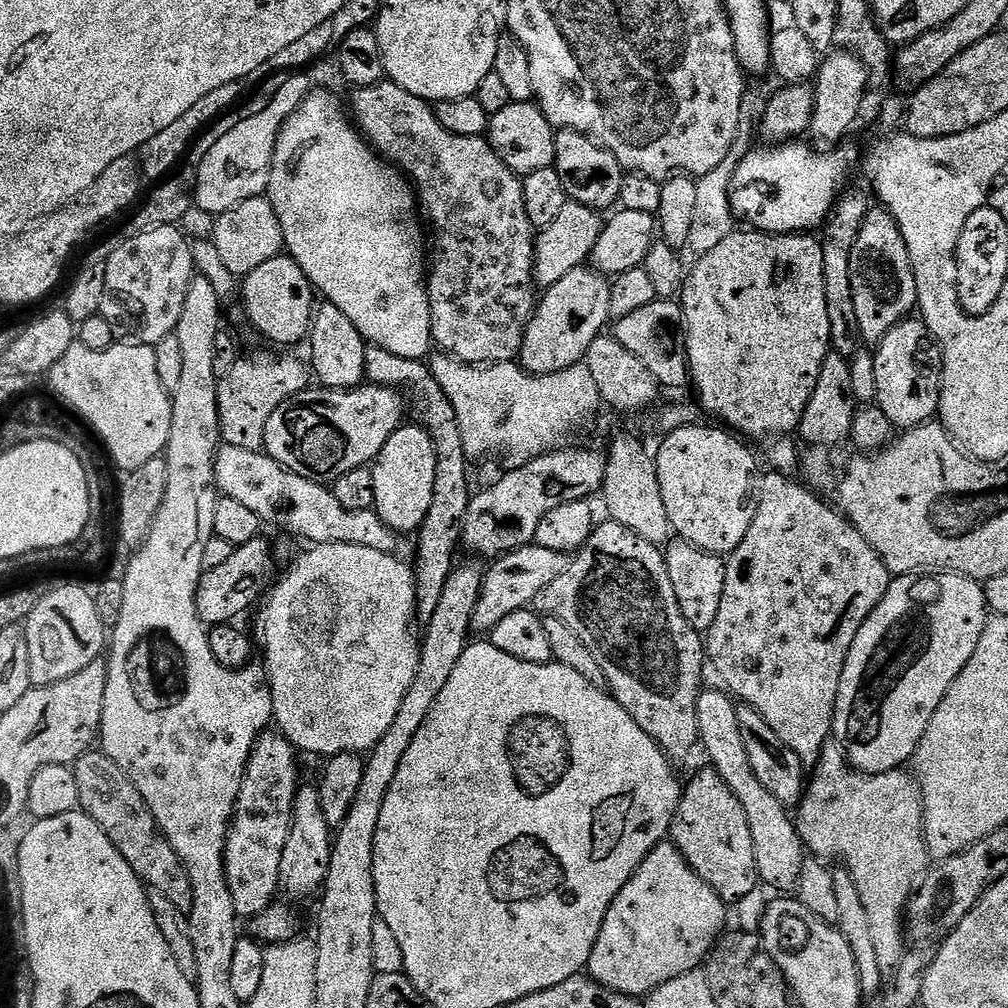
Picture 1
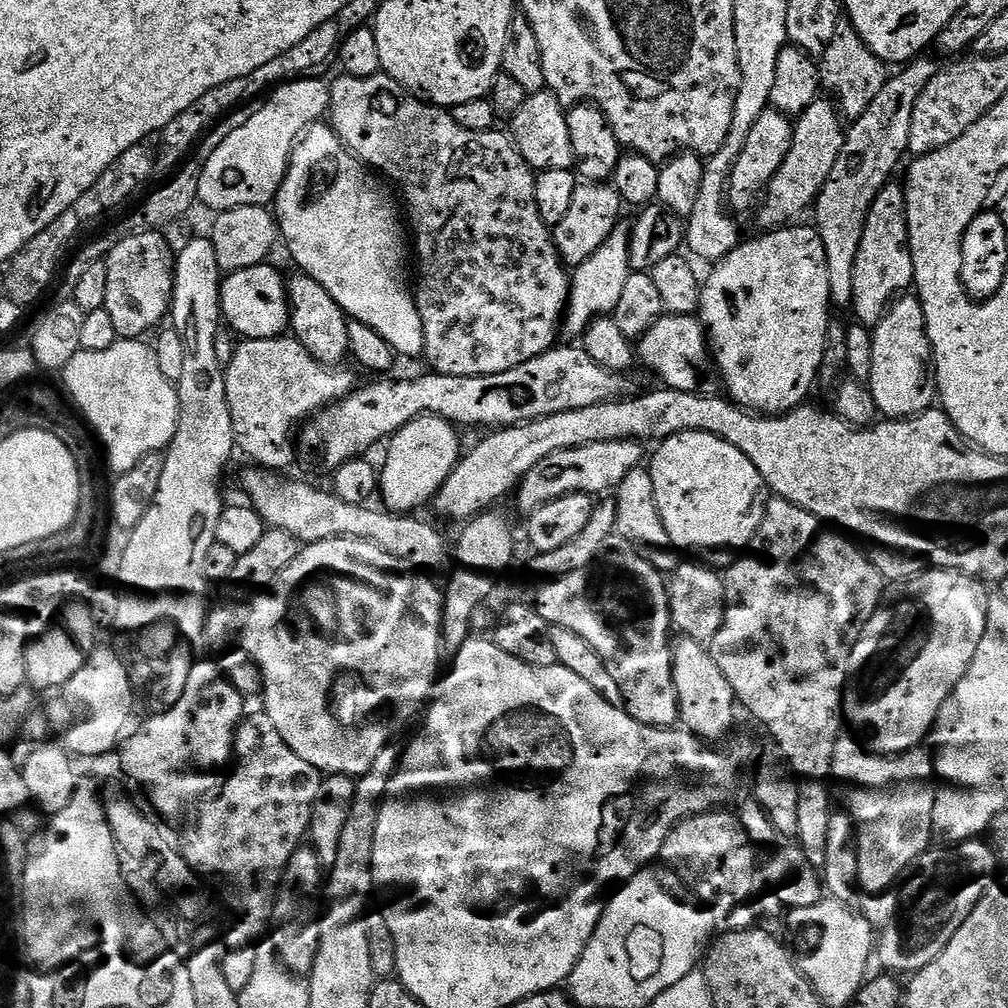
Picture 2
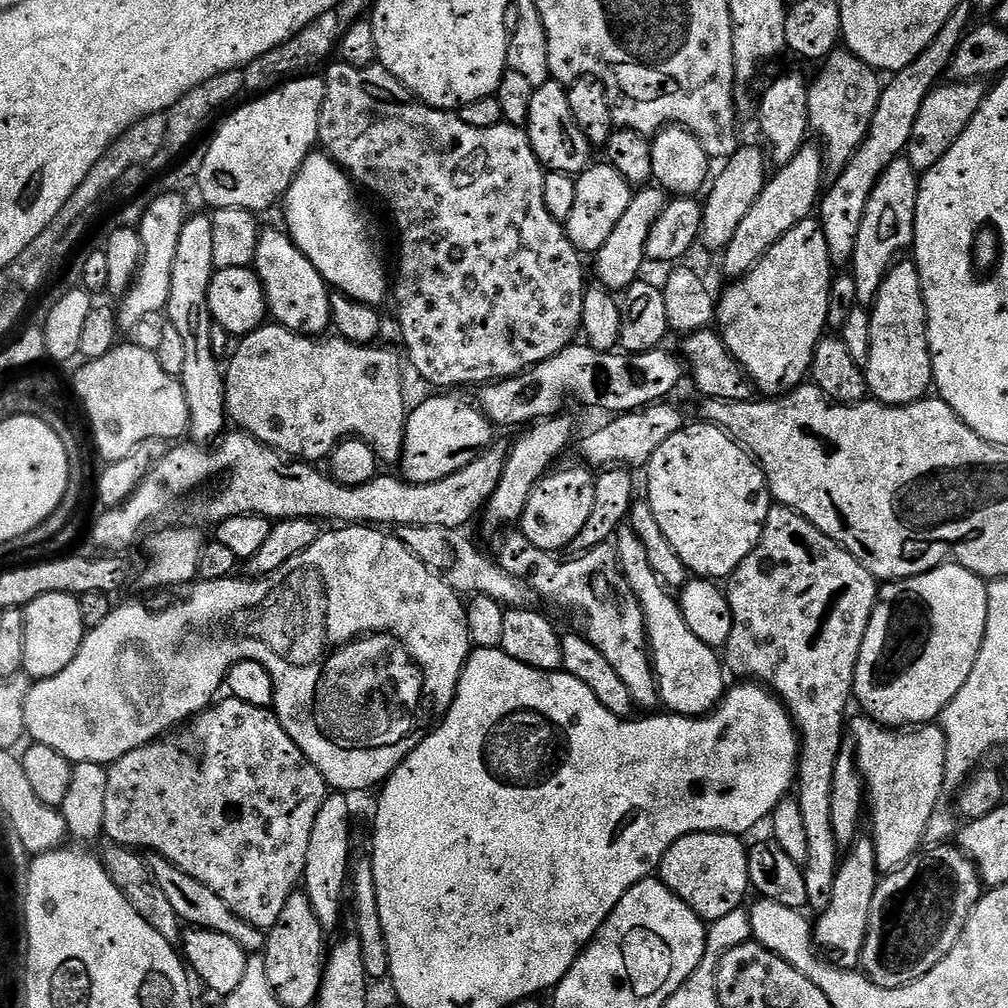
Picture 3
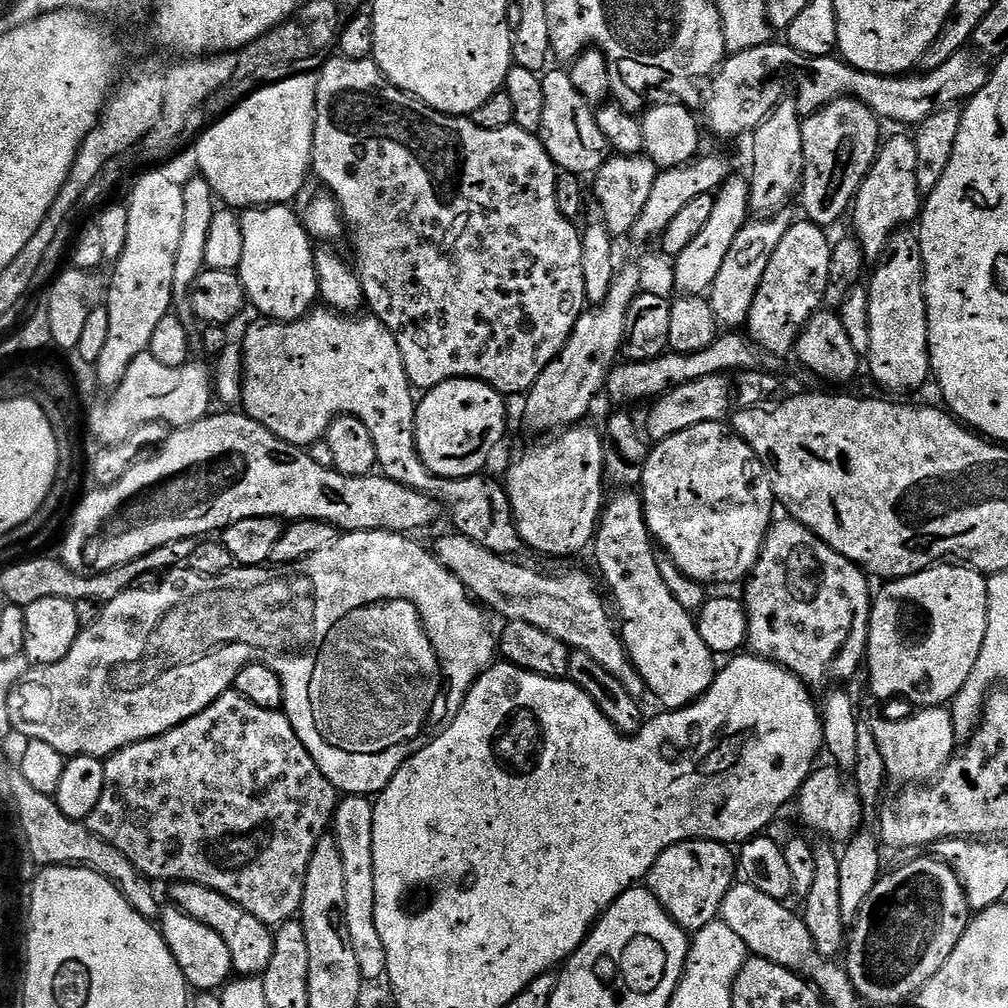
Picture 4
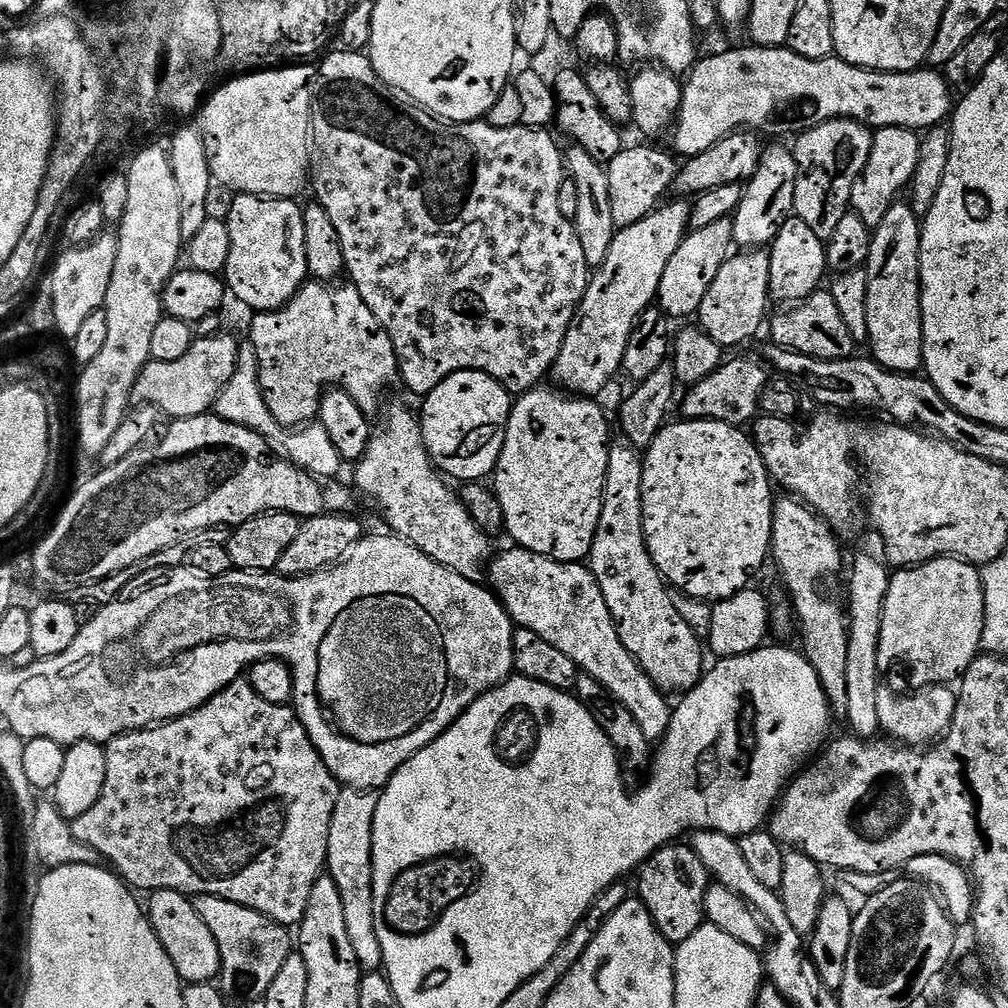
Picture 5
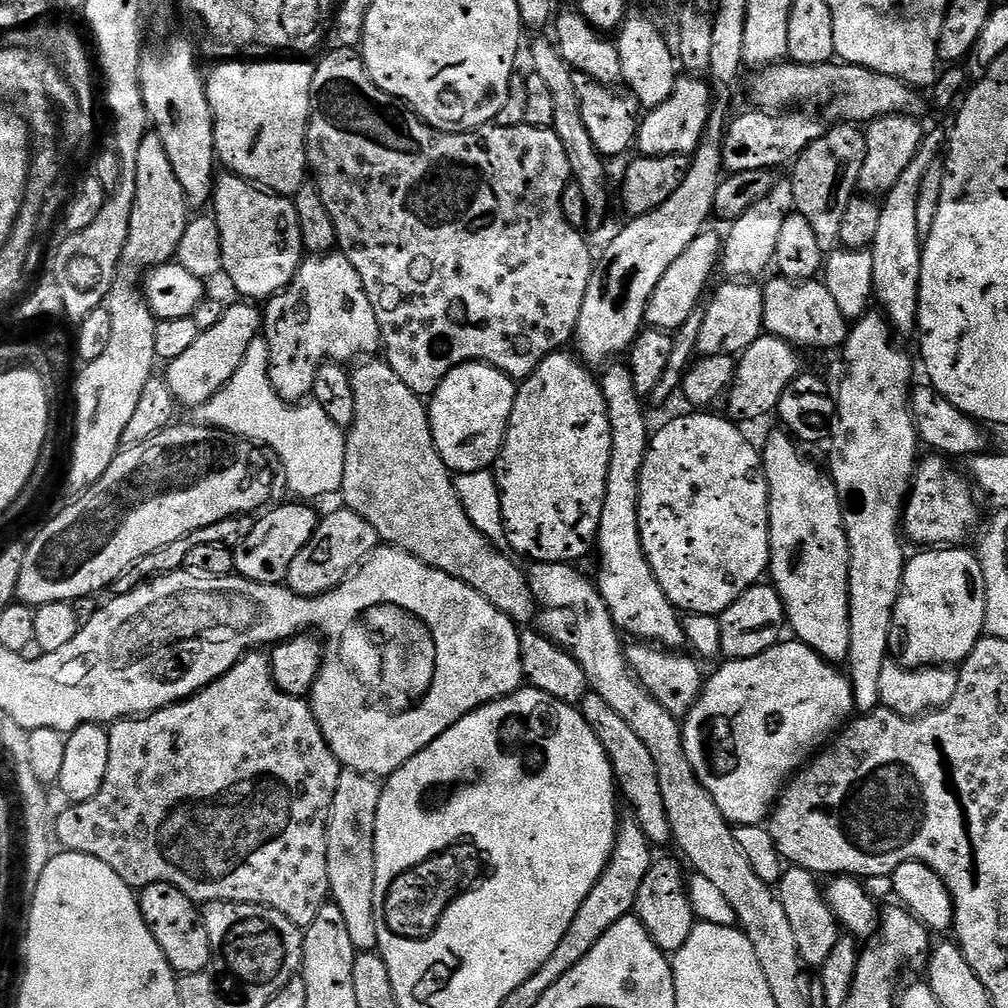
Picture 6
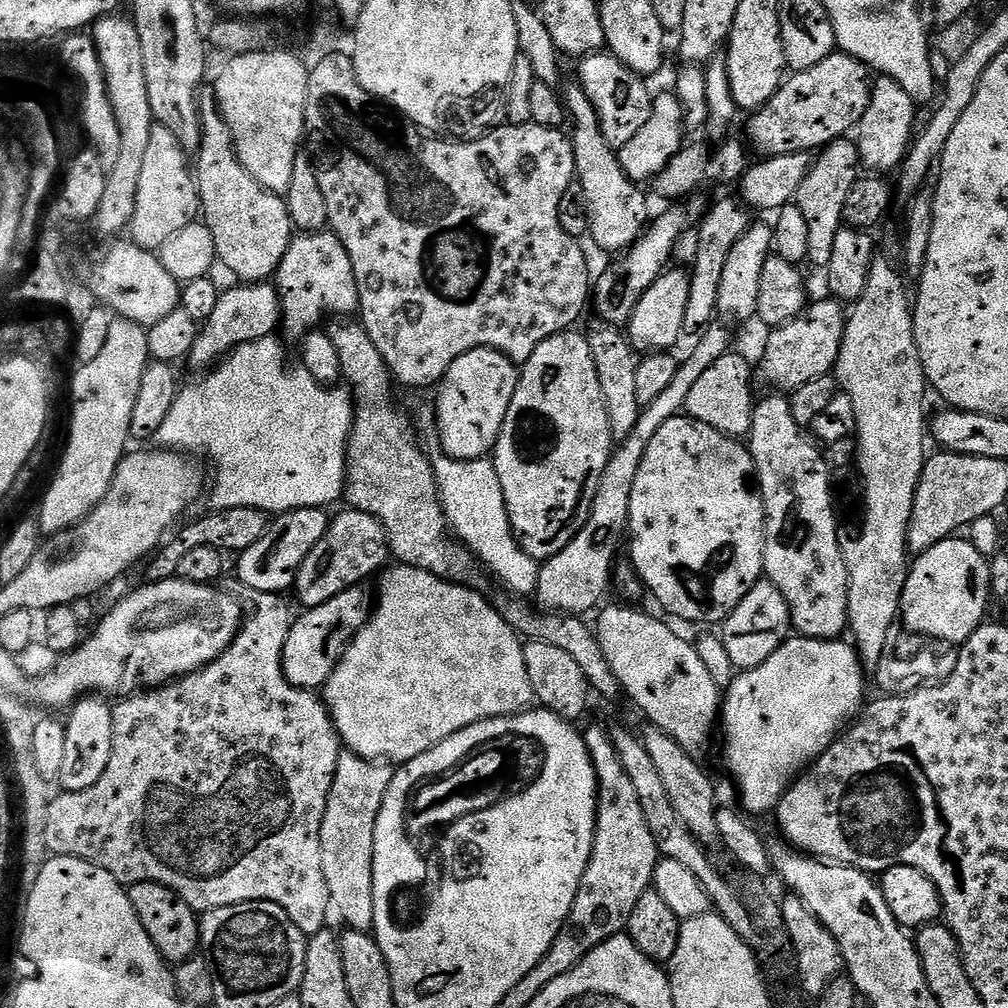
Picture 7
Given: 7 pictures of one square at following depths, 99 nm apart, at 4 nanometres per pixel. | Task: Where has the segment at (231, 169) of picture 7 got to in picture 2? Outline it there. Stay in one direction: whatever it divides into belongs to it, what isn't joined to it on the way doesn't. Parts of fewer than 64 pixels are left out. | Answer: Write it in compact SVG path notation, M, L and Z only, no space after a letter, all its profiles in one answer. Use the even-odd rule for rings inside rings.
M303 274L288 276L288 319L290 332L295 339L299 340L302 347L318 361L319 364L340 366L345 363L350 346L350 334L348 322L350 317L344 313L342 306L326 294L326 290L314 278Z

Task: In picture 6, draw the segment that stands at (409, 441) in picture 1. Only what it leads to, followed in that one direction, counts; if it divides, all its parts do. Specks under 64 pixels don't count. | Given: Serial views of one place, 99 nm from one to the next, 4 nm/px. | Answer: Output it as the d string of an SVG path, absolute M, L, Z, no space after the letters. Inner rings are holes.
M463 364L446 374L430 397L428 417L436 449L449 472L471 474L495 465L514 410L517 387L517 381L488 364Z

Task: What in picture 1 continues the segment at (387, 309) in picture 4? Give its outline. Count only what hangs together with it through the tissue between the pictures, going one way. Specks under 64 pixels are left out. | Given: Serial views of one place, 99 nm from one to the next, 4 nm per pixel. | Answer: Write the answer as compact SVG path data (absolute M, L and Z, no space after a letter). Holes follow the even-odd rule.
M381 82L374 86L366 86L365 88L355 89L351 93L352 108L350 104L350 116L354 121L357 129L362 133L365 140L376 149L379 155L383 156L389 164L400 169L405 176L408 177L418 201L419 211L422 213L423 219L426 221L427 227L430 229L430 271L426 276L426 283L428 286L428 301L430 302L430 322L432 323L432 343L443 355L452 356L455 360L460 360L464 364L507 364L515 361L520 355L520 347L524 341L524 332L528 328L529 322L532 320L532 313L536 311L538 303L538 285L536 283L536 232L530 218L527 217L526 202L523 201L524 181L516 173L510 170L510 166L506 166L506 162L502 162L502 158L498 158L498 154L492 149L492 145L488 143L484 136L475 136L474 138L466 138L462 134L450 134L450 130L446 130L446 126L442 126L442 122L438 122L433 105L429 101L418 98L414 94L410 94L406 90L402 90L402 86L391 82Z

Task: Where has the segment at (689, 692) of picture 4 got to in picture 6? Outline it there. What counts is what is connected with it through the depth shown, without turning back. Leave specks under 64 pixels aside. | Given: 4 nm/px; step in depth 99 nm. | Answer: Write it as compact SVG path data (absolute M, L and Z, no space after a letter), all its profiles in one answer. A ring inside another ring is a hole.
M609 363L601 372L604 373L599 373L598 383L610 418L612 449L610 450L610 466L606 478L606 498L602 506L600 529L596 531L594 541L595 551L597 553L600 551L600 573L594 576L594 583L599 588L600 596L610 610L610 618L615 622L617 629L621 633L627 634L629 632L632 638L639 638L641 641L651 642L653 645L663 646L669 650L680 650L686 644L681 613L670 602L670 598L666 598L662 586L658 586L658 578L654 578L652 567L644 556L642 538L638 530L640 471L648 453L648 441L650 439L648 416L644 413L645 401L640 397L638 390L634 386L632 371L628 369L627 363Z

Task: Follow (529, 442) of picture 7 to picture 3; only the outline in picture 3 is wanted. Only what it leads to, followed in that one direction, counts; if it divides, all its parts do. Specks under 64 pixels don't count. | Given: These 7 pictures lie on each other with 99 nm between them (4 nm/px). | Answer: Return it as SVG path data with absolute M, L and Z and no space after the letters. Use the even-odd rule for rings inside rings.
M579 467L564 468L561 472L549 471L530 494L530 502L526 502L526 510L518 521L518 528L534 546L556 554L561 551L559 548L567 549L572 540L582 534L582 526L586 526L590 509L594 506L596 476L587 467Z

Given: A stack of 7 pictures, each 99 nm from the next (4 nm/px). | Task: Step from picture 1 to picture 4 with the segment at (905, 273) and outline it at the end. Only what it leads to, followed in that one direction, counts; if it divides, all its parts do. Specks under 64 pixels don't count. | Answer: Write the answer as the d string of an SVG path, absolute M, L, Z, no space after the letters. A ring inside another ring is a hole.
M892 136L883 141L872 163L872 169L864 177L856 191L850 221L856 229L854 235L860 241L865 261L879 261L888 239L895 232L917 219L922 207L922 193L918 186L918 150L915 139L908 136Z

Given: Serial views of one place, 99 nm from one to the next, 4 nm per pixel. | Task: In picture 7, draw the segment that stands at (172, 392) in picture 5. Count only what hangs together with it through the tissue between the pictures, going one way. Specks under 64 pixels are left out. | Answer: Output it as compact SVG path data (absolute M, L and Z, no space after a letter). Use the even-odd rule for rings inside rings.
M240 282L235 286L237 288L232 288L229 292L221 291L218 307L209 320L203 321L194 342L190 364L196 368L204 368L200 370L211 369L238 346L273 335L281 323L280 296L271 283Z

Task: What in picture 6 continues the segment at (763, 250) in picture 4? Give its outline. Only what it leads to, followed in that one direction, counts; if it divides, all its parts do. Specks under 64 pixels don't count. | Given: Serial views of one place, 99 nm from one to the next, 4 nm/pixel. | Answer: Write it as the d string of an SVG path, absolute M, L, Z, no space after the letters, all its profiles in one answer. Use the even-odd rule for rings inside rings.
M724 282L704 308L702 334L696 343L697 353L706 356L739 357L764 332L764 290L756 282Z

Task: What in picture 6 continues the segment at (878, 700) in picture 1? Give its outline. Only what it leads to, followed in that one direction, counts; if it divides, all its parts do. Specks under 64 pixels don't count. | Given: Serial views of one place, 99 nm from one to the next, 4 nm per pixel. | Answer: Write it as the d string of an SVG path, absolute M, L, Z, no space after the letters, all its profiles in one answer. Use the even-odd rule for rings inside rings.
M932 546L920 550L916 557L909 559L904 565L904 577L900 587L900 597L894 606L892 615L892 644L900 647L899 663L905 668L930 668L933 666L959 666L968 659L980 637L984 635L984 619L986 618L986 582L982 582L982 566L978 566L975 551L964 549L964 546Z

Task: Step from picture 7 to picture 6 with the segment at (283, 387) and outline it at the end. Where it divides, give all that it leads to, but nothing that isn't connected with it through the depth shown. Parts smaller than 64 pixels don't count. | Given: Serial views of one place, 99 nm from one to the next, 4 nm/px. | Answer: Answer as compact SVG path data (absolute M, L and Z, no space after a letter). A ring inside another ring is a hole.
M263 338L250 342L250 350L246 350L246 358L242 358L242 366L238 366L234 378L200 405L198 415L199 423L221 428L231 436L263 446L269 453L272 451L284 467L284 480L296 495L293 497L312 502L315 496L339 493L345 429L330 422L322 406L314 402L289 402L276 393L270 382L268 347Z

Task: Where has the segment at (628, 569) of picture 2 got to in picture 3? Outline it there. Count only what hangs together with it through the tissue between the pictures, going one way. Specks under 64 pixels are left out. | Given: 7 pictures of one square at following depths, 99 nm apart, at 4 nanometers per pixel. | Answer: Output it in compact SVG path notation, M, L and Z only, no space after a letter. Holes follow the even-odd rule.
M508 530L504 536L504 541L500 544L500 549L494 552L496 563L506 570L514 578L527 583L533 593L536 592L548 604L557 604L560 608L565 608L568 612L577 612L584 616L584 628L588 640L602 650L606 662L614 666L618 678L622 678L626 690L630 690L630 698L637 709L657 707L660 704L660 691L656 685L656 672L652 669L652 657L648 651L648 631L644 625L644 615L642 606L638 598L630 590L626 578L620 572L620 563L616 560L616 550L611 543L598 546L589 552L581 552L573 555L573 560L568 560L563 564L559 555L542 550L534 546L525 538L523 532L519 530Z

